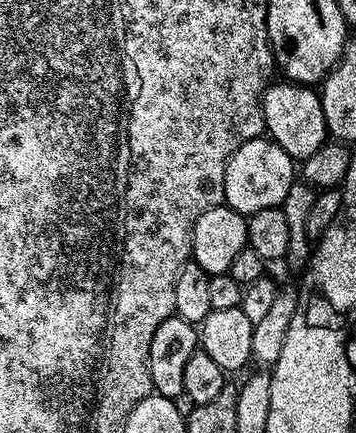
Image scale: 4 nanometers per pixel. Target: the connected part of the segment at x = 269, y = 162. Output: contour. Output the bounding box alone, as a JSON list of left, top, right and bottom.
[224,136,294,215]

